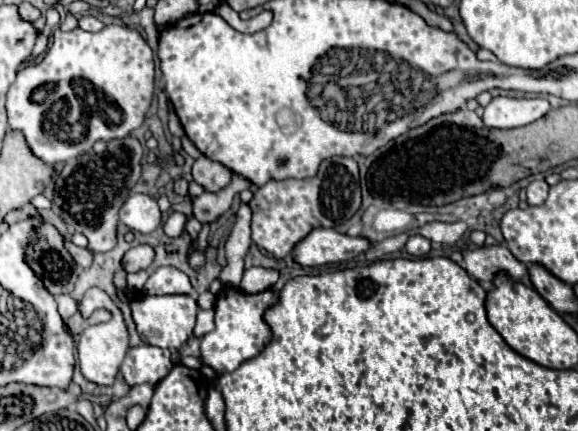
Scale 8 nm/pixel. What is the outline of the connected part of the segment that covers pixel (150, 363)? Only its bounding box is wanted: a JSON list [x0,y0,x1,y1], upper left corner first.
[120,346,172,386]

